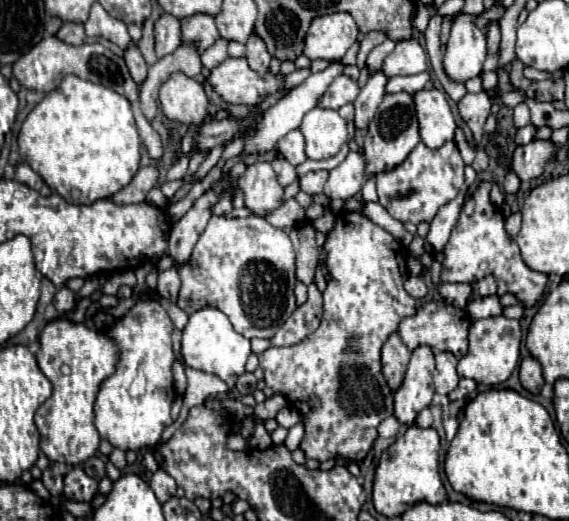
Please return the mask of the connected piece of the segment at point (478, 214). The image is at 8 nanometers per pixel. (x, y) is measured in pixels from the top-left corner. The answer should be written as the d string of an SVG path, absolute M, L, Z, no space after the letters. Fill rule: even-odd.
M481 181L473 195L465 201L461 217L451 233L451 239L447 241L443 249L443 263L441 263L441 281L443 283L473 283L477 279L483 279L485 275L497 275L497 295L513 293L523 307L533 307L545 291L547 285L547 275L529 269L525 263L521 263L521 253L517 243L507 235L505 229L505 217L499 207L495 207L489 199L491 191L491 181ZM513 269L513 277L511 275ZM519 275L519 277L517 277ZM535 291L541 293L537 295Z

